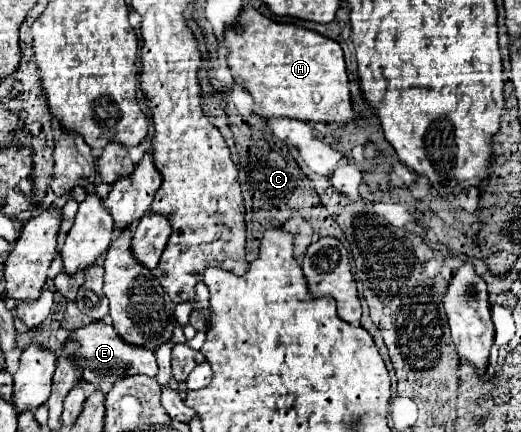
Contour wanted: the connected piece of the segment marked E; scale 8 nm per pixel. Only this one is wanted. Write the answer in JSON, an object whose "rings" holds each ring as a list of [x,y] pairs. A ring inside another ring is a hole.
{"rings":[[[91,322],[83,328],[71,330],[69,338],[71,342],[79,344],[79,350],[75,352],[75,360],[81,368],[81,378],[91,382],[91,384],[101,384],[101,382],[117,382],[125,376],[133,376],[133,374],[145,374],[145,376],[157,376],[157,362],[155,362],[155,354],[147,348],[139,348],[139,346],[131,346],[127,342],[123,342],[115,328],[105,324],[105,322]]]}

